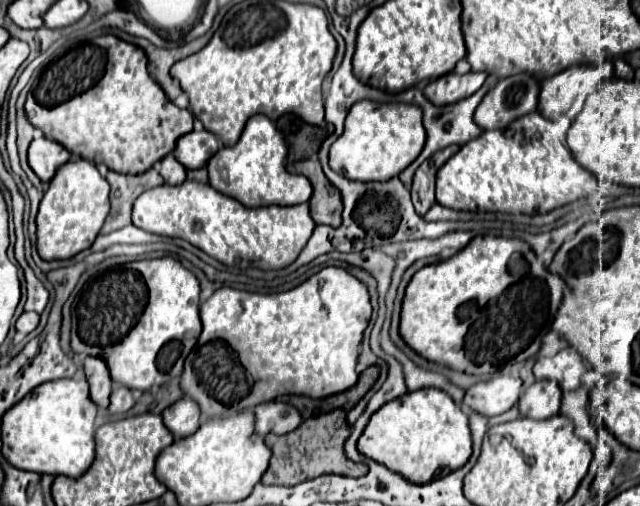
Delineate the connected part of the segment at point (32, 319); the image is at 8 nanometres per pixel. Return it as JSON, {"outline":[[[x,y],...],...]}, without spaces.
{"outline":[[[22,313],[20,317],[18,317],[18,321],[16,321],[16,329],[20,331],[20,333],[24,333],[24,335],[28,335],[28,333],[32,333],[36,327],[38,327],[38,313]]]}

